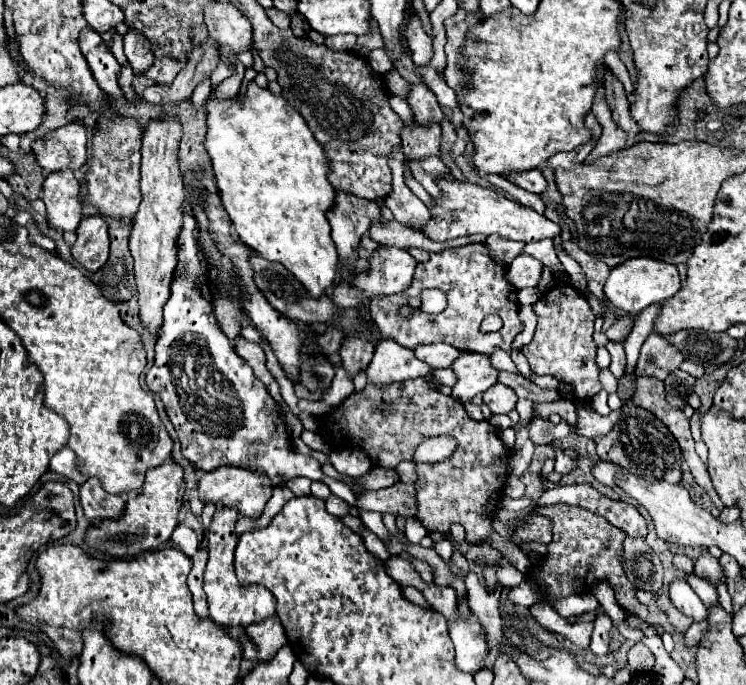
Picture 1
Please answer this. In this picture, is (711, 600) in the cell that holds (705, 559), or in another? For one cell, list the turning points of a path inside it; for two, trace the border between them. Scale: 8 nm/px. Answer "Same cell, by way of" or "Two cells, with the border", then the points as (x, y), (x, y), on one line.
Two cells, with the border (694, 573), (695, 575), (697, 575), (697, 577), (701, 577), (701, 579), (709, 581), (711, 585), (715, 585), (715, 587), (717, 588)

